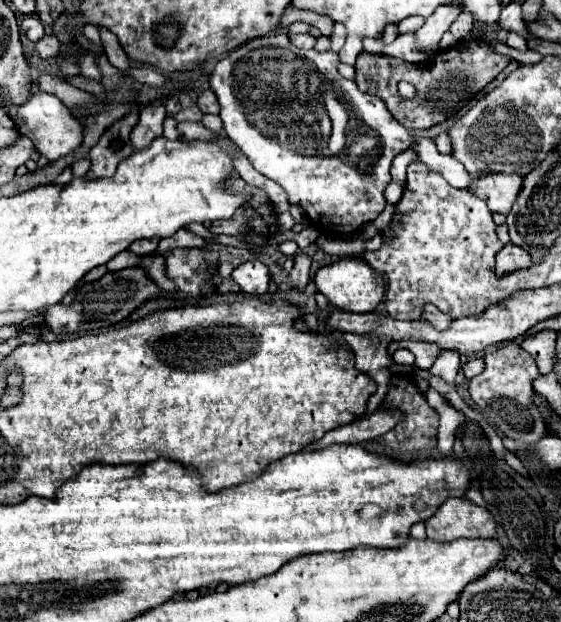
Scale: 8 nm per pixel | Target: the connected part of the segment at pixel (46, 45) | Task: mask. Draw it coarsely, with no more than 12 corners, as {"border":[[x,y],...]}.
{"border":[[53,34],[35,42],[41,58],[57,56],[61,42]]}

